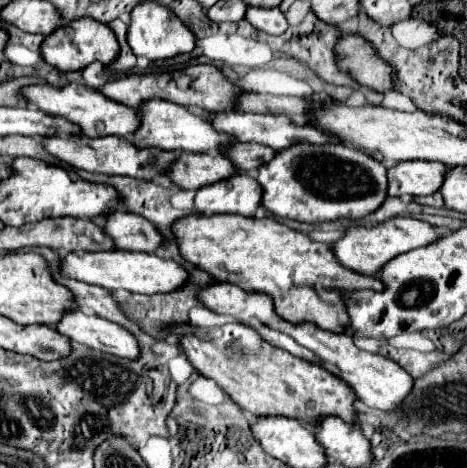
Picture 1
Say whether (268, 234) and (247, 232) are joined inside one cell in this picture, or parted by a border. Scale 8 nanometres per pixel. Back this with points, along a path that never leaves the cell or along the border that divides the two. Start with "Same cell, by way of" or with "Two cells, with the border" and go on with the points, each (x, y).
Same cell, by way of (257, 237)

